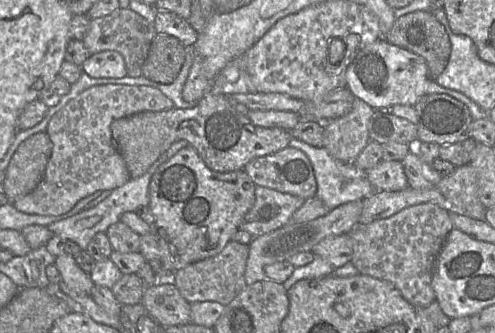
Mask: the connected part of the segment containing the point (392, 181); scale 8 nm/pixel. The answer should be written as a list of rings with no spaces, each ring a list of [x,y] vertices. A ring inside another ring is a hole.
[[[381,160],[373,168],[365,170],[367,179],[376,192],[401,191],[408,187],[401,161]]]

